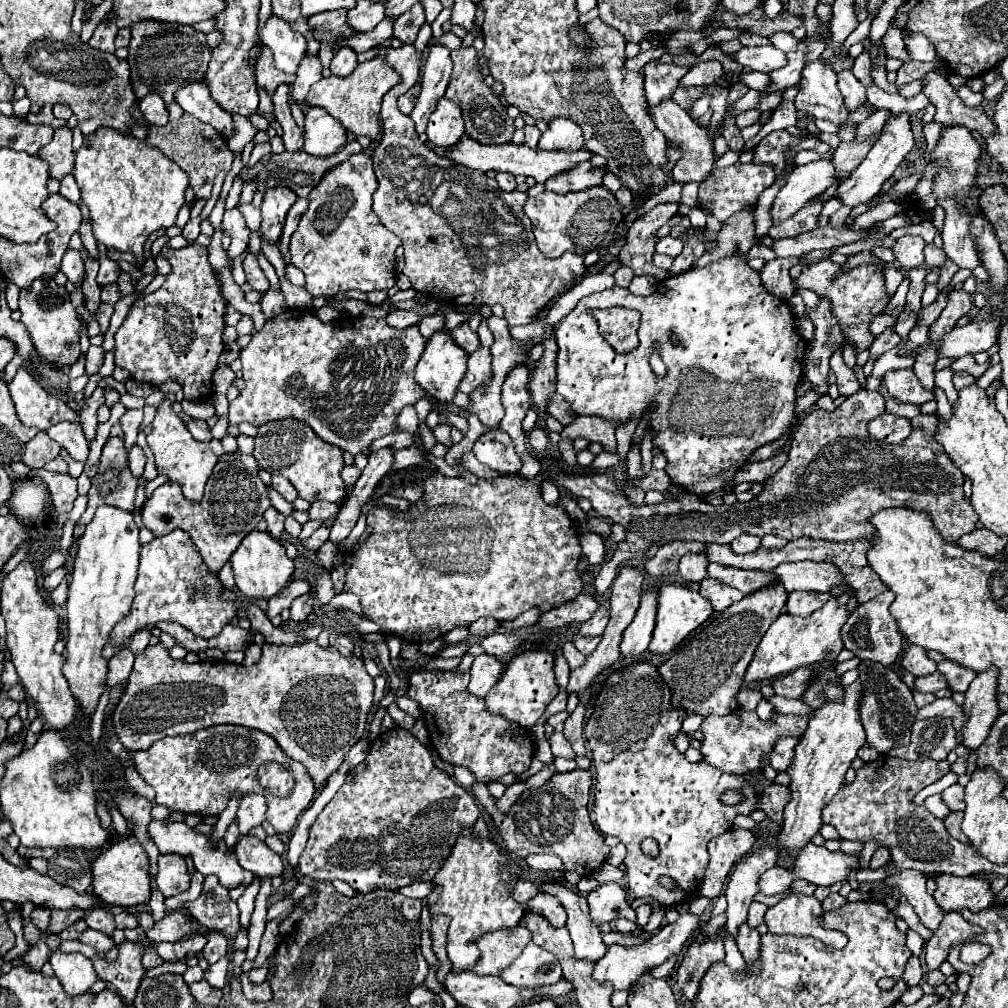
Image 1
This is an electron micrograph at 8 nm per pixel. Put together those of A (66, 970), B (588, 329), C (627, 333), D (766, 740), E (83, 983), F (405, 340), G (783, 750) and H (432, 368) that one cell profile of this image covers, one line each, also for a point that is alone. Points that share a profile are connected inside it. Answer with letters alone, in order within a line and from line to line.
A E
B
C
D
F
G
H

